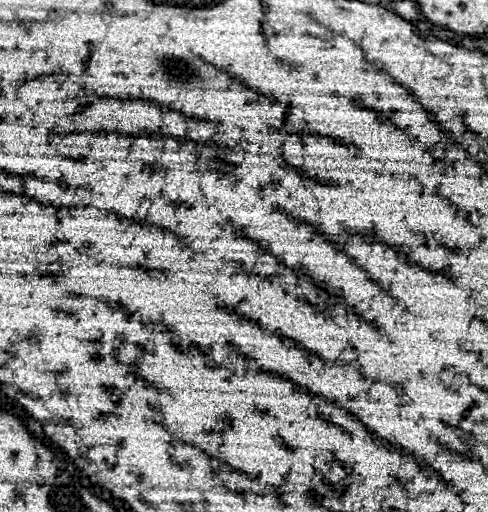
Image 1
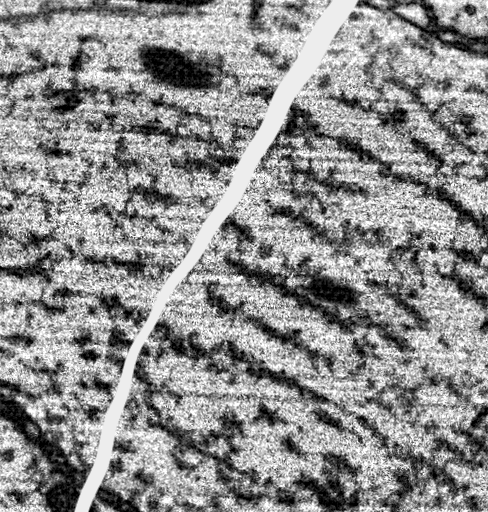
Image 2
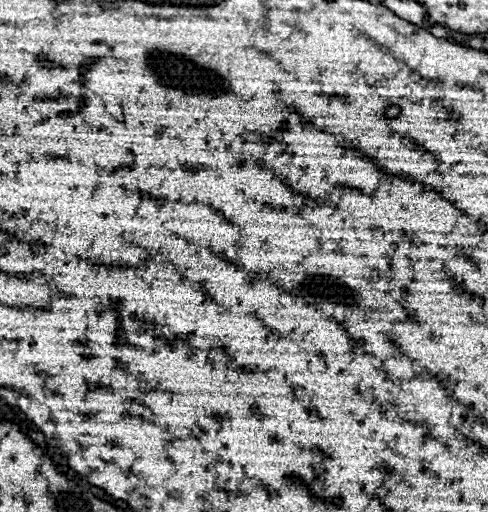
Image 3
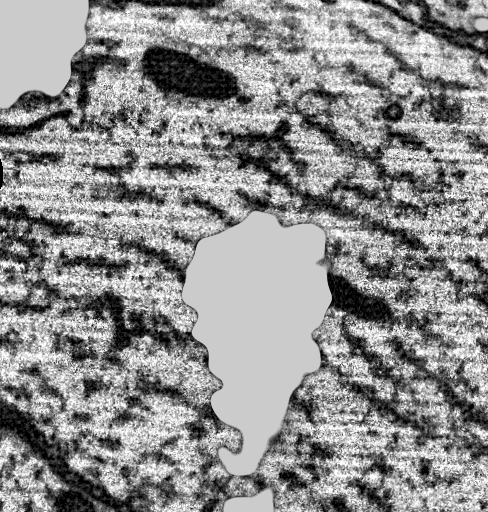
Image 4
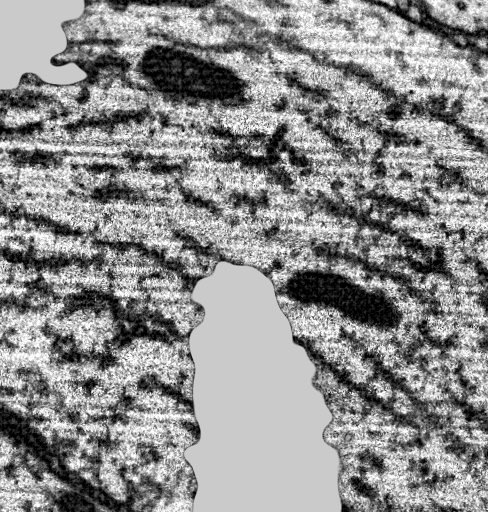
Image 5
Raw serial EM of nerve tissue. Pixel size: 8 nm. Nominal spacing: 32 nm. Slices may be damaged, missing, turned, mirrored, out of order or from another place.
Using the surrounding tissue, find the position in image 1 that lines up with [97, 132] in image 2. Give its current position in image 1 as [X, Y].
[108, 137]

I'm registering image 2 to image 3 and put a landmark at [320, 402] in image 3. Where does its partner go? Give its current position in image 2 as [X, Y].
[330, 407]

